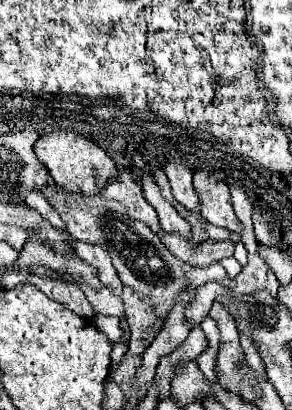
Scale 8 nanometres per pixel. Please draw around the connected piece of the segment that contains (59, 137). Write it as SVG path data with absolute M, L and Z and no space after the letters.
M53 131L53 133L41 135L33 149L41 159L41 163L49 169L55 183L63 187L67 193L97 195L109 181L119 177L117 165L103 149L99 149L99 145L95 145L91 139L77 135L73 131Z

